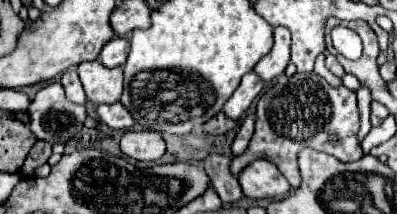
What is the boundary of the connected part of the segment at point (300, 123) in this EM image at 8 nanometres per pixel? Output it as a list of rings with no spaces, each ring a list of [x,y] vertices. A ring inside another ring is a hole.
[[[294,73],[292,77],[278,79],[258,101],[254,137],[248,145],[248,151],[232,159],[232,173],[238,175],[256,159],[268,159],[296,189],[300,185],[296,157],[302,147],[314,147],[334,155],[340,161],[356,161],[364,155],[358,143],[358,107],[354,91],[346,87],[334,89],[316,73]],[[330,131],[338,133],[338,145],[328,143]]]

